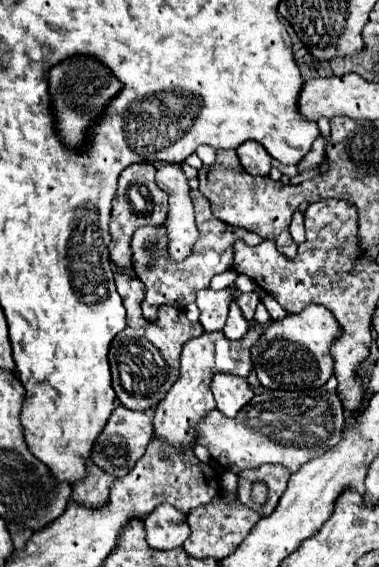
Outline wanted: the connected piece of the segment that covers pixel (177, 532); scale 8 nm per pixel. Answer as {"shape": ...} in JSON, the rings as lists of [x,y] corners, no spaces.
{"shape":[[[172,504],[156,506],[148,518],[144,518],[146,542],[156,550],[172,550],[182,546],[190,534],[186,514],[176,510]]]}

